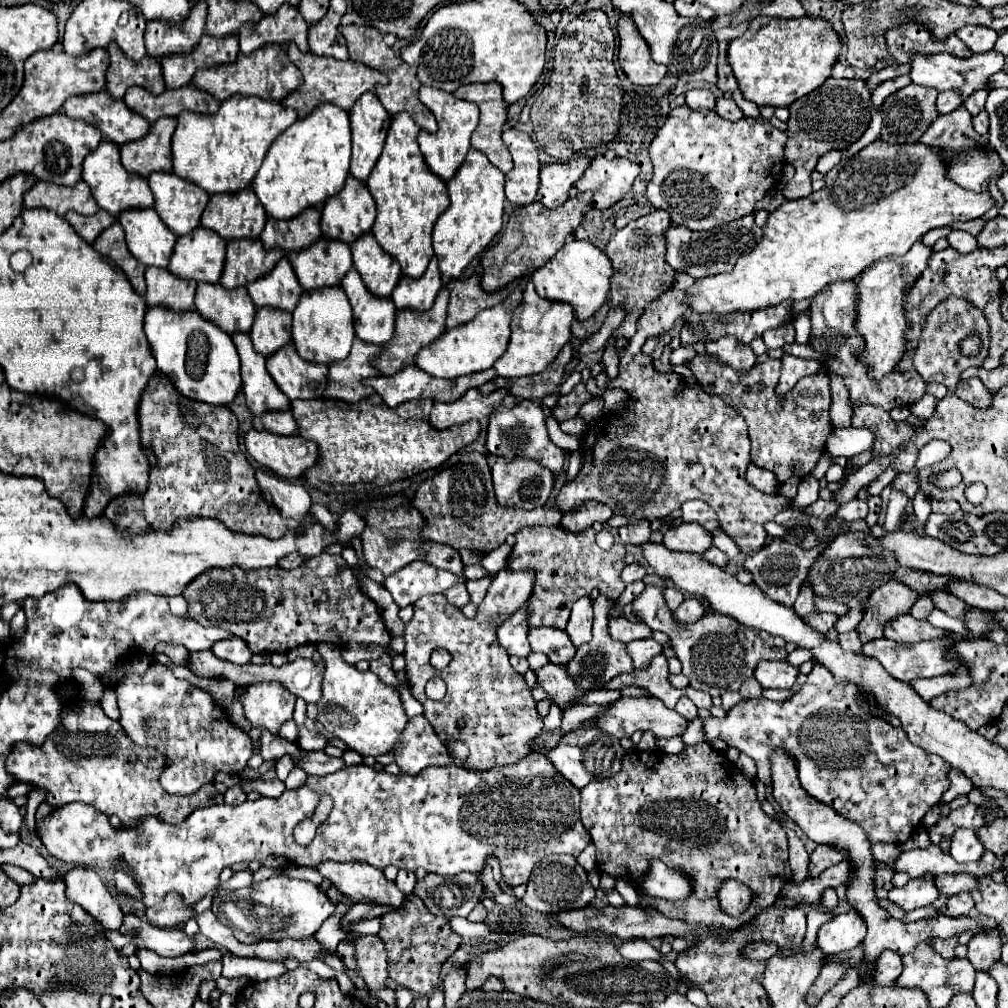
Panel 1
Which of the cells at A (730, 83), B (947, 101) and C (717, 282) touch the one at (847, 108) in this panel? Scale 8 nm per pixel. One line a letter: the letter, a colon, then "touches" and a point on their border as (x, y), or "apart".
A: apart
B: apart
C: touches (801, 197)

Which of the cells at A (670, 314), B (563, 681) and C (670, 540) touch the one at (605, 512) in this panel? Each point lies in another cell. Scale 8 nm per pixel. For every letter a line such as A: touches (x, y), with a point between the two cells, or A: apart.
A: touches (595, 500)
B: apart
C: apart

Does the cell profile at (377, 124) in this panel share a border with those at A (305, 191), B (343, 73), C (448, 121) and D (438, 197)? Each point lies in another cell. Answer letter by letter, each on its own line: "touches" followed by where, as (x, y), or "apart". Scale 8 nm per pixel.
A: touches (350, 141)
B: touches (359, 96)
C: apart
D: touches (382, 150)

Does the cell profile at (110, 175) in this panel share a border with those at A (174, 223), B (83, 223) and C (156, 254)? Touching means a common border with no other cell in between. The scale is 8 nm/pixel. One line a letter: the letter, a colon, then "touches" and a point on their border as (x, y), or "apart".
A: touches (151, 192)
B: touches (108, 212)
C: touches (134, 208)

